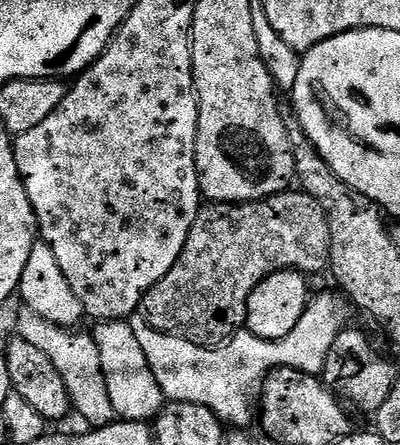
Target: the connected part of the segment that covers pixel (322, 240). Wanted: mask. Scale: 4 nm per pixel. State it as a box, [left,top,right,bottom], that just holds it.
[139,192,332,347]

